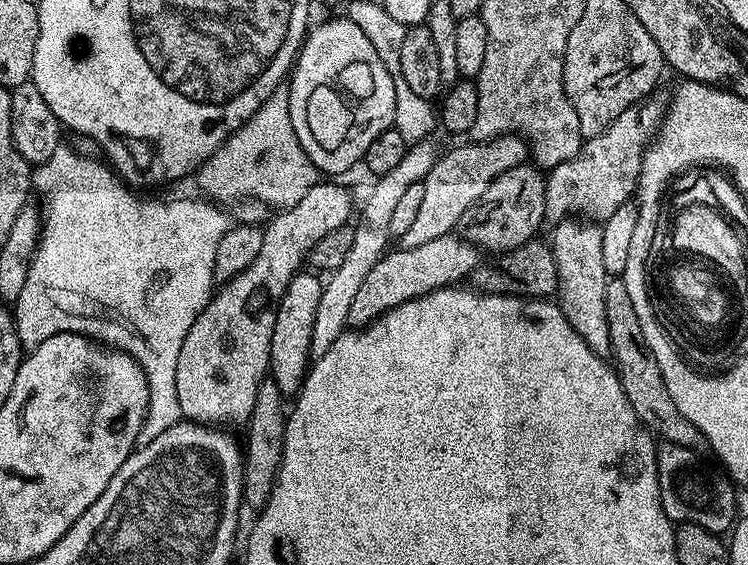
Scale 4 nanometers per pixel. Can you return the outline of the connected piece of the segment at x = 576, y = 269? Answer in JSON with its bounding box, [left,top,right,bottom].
[550,218,611,357]

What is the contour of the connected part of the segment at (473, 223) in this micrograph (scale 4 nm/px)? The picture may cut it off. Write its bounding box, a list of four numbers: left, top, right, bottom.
[459,162,546,254]

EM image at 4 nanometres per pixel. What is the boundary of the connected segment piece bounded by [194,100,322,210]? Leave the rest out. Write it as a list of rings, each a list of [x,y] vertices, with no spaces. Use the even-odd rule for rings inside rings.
[[[267,100],[252,117],[244,121],[238,131],[221,144],[202,167],[196,169],[195,180],[200,188],[224,188],[228,196],[252,195],[253,201],[267,204],[269,209],[283,210],[299,202],[306,195],[306,190],[310,190],[310,186],[321,183],[322,173],[306,154],[302,142],[298,142],[298,134],[294,134],[290,120],[284,120],[284,112],[276,112],[276,100]]]

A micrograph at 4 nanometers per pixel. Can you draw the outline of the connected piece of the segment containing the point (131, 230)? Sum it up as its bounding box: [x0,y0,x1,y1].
[14,144,231,441]

